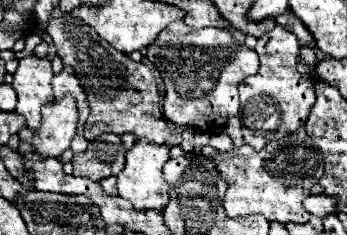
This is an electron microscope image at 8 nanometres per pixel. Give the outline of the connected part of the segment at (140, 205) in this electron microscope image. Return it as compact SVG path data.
M140 141L132 145L126 153L126 167L118 175L118 193L120 197L132 201L136 209L164 209L170 197L170 185L164 181L162 167L170 159L170 145L156 145L154 141Z

